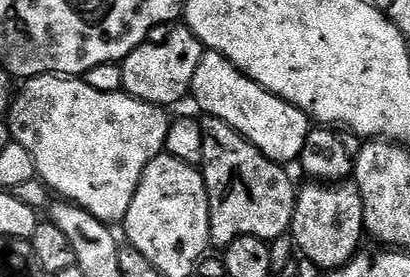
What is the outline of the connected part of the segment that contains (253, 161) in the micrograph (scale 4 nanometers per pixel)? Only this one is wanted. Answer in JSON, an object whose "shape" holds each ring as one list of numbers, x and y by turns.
{"shape":[[210,117,202,120,203,124,203,161,201,170,207,186,209,197,209,225,211,241,216,248,227,247,237,237,257,237,272,240,288,234,291,230,295,212,297,183,286,175,280,164,266,159,247,139,242,139,233,128,225,125,220,119]]}

